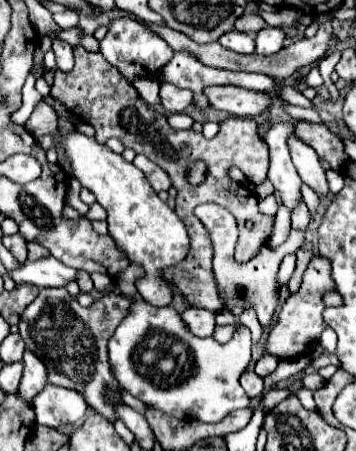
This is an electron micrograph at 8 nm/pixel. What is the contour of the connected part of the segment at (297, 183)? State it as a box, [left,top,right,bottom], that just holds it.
[265,122,301,212]

